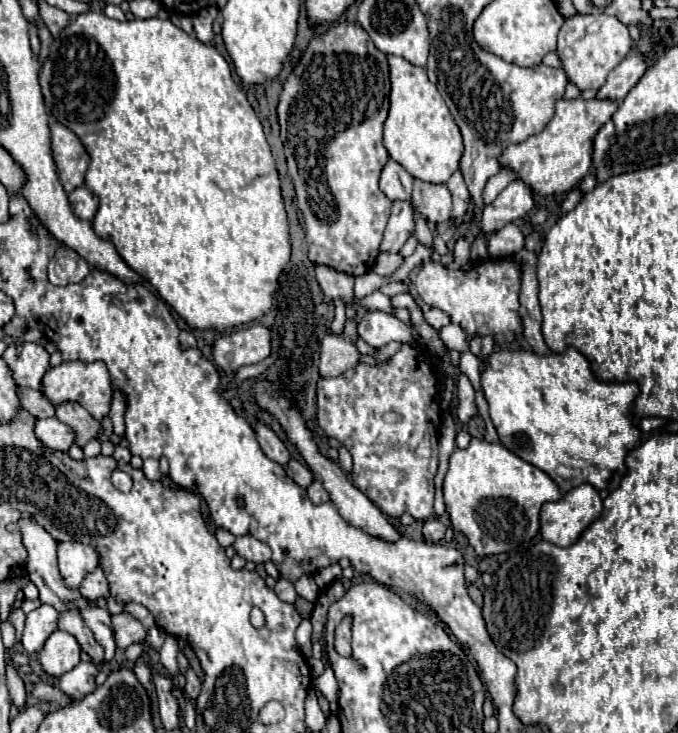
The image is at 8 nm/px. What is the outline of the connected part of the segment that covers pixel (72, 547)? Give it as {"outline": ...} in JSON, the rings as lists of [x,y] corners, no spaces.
{"outline":[[[58,542],[58,568],[68,588],[78,588],[82,578],[98,566],[98,552],[80,542]]]}

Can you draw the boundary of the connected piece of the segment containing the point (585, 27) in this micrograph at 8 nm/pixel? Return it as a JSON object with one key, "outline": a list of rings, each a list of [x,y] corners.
{"outline":[[[574,14],[572,18],[566,18],[560,32],[558,32],[558,58],[562,64],[562,70],[566,72],[568,80],[580,88],[598,90],[604,82],[610,70],[614,70],[630,52],[630,34],[628,28],[618,22],[618,18],[608,14]]]}

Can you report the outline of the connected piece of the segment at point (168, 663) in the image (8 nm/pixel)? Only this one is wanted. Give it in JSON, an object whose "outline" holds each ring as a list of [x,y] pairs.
{"outline":[[[170,634],[167,635],[160,649],[160,662],[170,675],[176,679],[184,693],[185,676],[178,669],[177,653],[179,651],[178,639]]]}

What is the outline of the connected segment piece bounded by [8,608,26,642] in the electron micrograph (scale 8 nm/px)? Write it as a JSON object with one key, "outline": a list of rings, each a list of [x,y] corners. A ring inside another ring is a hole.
{"outline":[[[16,608],[16,610],[12,610],[12,612],[10,612],[10,618],[8,618],[8,620],[10,620],[12,624],[14,624],[16,640],[18,642],[21,641],[21,637],[24,629],[24,618],[26,618],[26,616],[24,616],[24,612],[22,612],[20,608]]]}

